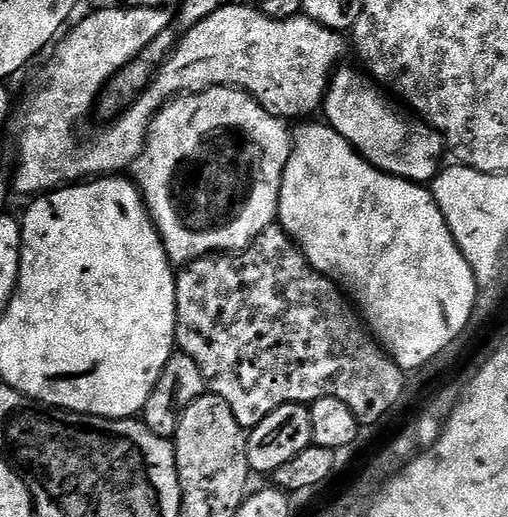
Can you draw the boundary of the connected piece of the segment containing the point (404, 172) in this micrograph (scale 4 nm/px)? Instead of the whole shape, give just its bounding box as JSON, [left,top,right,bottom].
[323,68,447,183]

